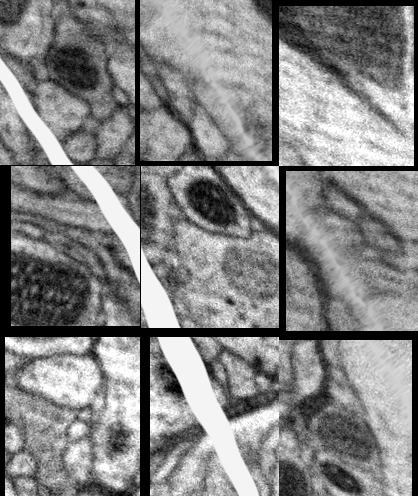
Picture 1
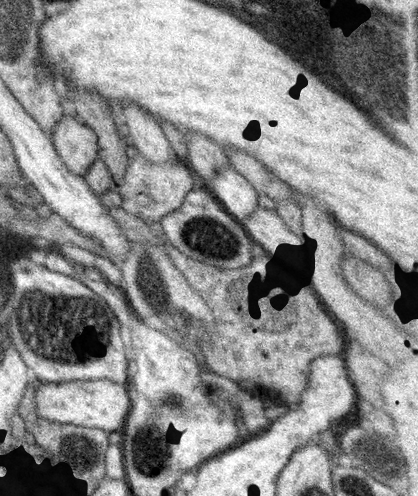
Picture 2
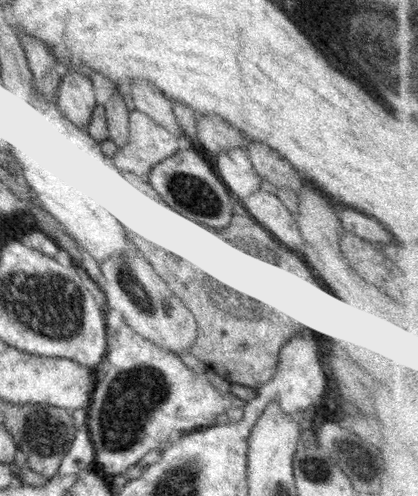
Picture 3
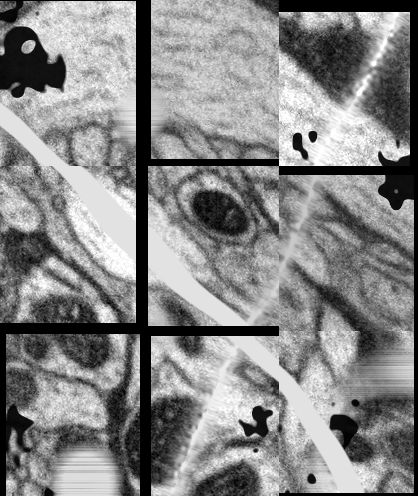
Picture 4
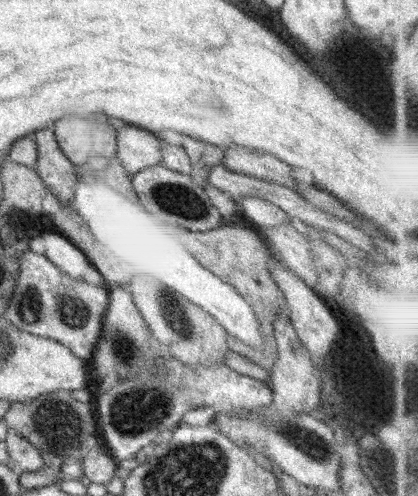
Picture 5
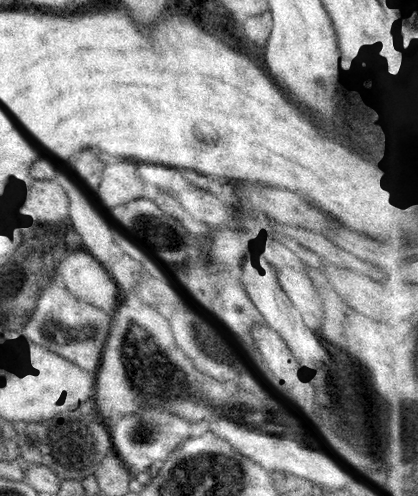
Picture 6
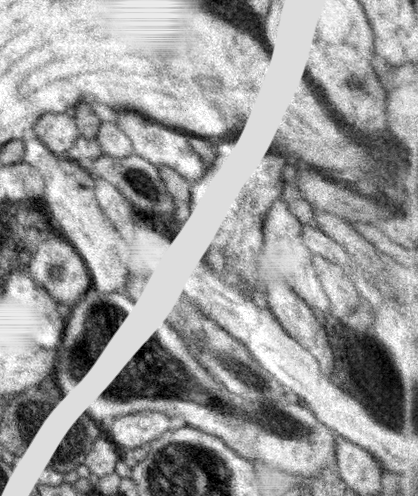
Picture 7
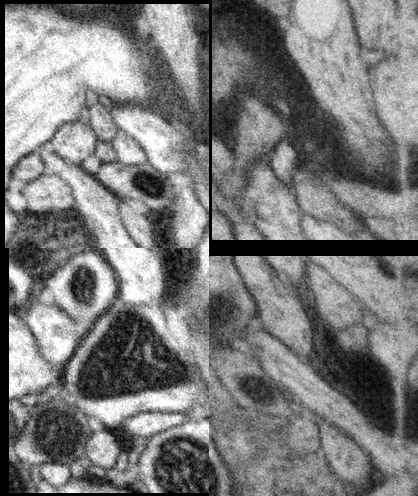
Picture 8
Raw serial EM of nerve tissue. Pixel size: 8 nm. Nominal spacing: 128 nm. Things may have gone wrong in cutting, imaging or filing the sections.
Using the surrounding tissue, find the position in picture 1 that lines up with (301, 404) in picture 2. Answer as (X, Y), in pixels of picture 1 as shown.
(283, 381)

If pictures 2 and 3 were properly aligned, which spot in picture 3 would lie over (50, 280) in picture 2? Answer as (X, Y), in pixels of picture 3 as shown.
(24, 253)

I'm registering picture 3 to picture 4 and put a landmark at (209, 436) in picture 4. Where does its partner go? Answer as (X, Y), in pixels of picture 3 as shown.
(176, 421)

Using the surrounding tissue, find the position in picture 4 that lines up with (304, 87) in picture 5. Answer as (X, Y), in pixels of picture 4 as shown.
(315, 109)

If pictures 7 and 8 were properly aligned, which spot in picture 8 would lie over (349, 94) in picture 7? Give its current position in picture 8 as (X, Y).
(335, 75)

